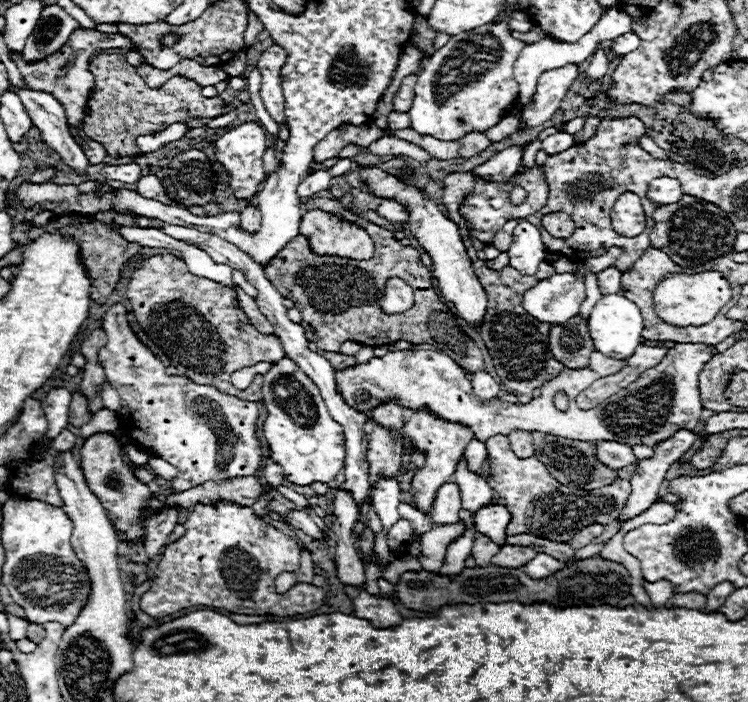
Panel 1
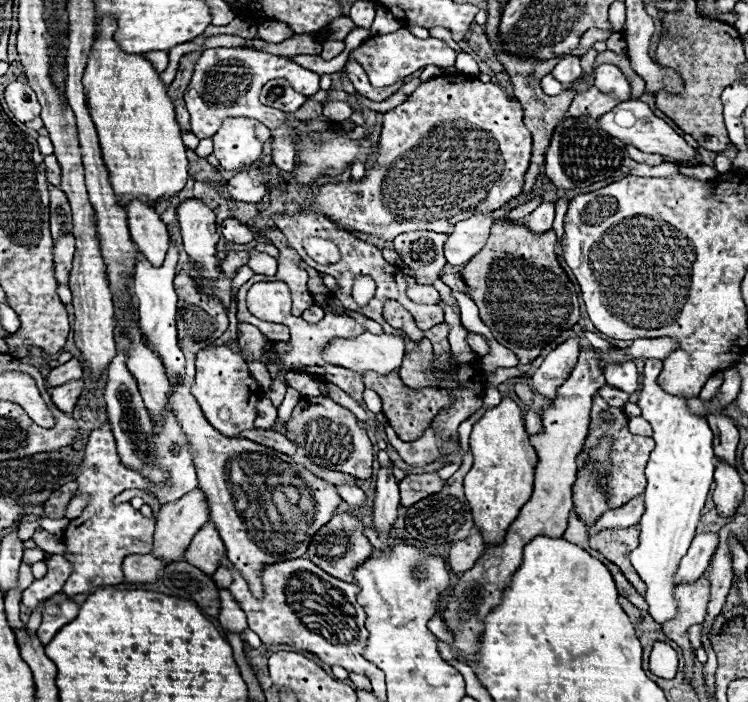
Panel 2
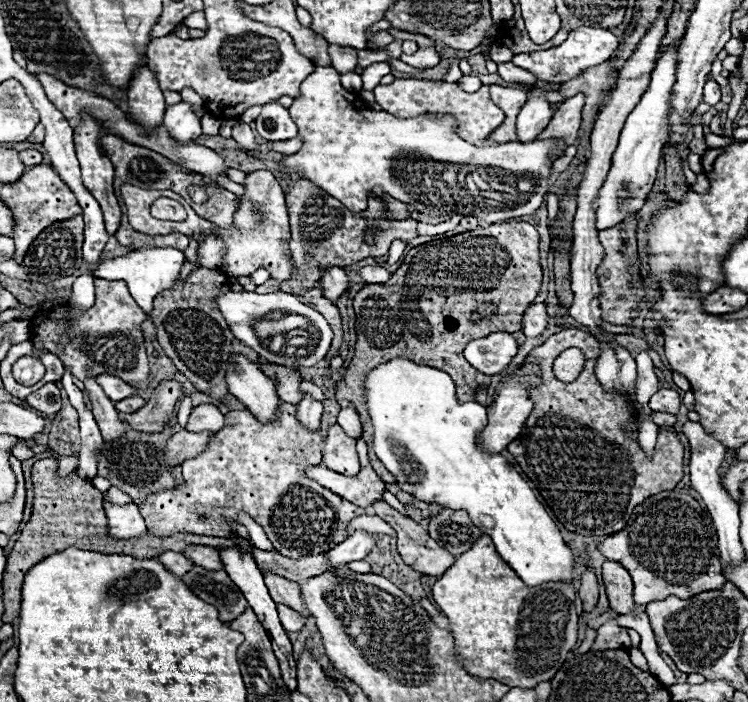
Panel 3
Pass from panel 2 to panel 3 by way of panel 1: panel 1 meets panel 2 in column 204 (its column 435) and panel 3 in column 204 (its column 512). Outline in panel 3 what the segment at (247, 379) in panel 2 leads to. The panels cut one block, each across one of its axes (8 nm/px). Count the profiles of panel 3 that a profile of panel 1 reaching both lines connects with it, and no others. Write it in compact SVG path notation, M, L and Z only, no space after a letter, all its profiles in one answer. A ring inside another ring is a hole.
M200 404L192 408L186 430L188 432L204 432L204 430L218 432L222 426L224 426L224 414L220 414L220 410L214 404Z

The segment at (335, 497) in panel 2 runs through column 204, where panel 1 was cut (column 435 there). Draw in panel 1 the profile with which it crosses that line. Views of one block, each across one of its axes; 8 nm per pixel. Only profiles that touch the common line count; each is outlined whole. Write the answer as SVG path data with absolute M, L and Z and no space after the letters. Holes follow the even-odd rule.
M420 410L420 412L414 412L406 426L402 428L404 432L404 460L402 460L402 472L410 466L410 456L412 456L412 450L424 450L426 452L426 464L424 468L418 468L414 478L412 478L412 484L410 484L410 494L414 496L414 502L418 506L420 512L428 514L430 508L432 508L432 502L434 502L434 496L438 492L438 488L442 484L446 484L446 480L450 480L450 476L456 472L456 466L466 450L466 446L470 444L470 440L474 438L470 428L462 428L460 424L446 424L444 420L438 420L434 418L430 412L426 410Z

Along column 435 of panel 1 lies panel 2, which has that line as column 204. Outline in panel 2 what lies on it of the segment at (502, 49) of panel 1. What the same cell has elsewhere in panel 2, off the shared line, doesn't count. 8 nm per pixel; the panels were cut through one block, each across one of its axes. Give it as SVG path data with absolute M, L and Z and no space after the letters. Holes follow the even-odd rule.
M208 48L204 50L204 54L200 56L194 68L194 76L188 84L188 90L184 94L186 110L190 112L190 130L198 138L214 136L216 128L220 128L222 120L228 116L244 116L244 118L252 118L262 124L268 124L268 128L272 128L274 164L284 172L292 172L296 164L293 135L295 136L294 129L300 121L286 115L281 110L260 104L262 86L274 78L286 78L292 84L292 88L304 96L314 96L320 90L318 86L320 76L312 70L298 66L296 62L288 58L266 54L266 52L254 52L246 48ZM208 60L218 60L218 62L208 62ZM226 60L274 60L274 62L226 62Z

